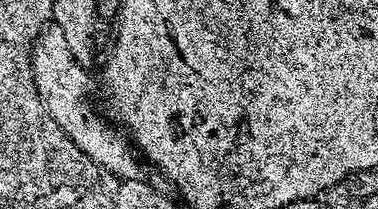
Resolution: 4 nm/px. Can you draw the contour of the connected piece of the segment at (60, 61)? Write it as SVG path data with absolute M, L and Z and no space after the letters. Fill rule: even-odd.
M40 30L35 41L31 43L33 80L49 116L57 120L65 136L69 136L69 140L73 140L73 144L81 148L85 156L89 156L89 160L113 172L115 178L124 182L142 179L144 163L130 139L125 134L118 135L109 130L103 122L99 123L92 113L90 94L87 93L87 78L84 78L83 72L76 65L77 62L72 61L71 55L72 52L67 49L67 44L63 41L63 35L59 30Z

